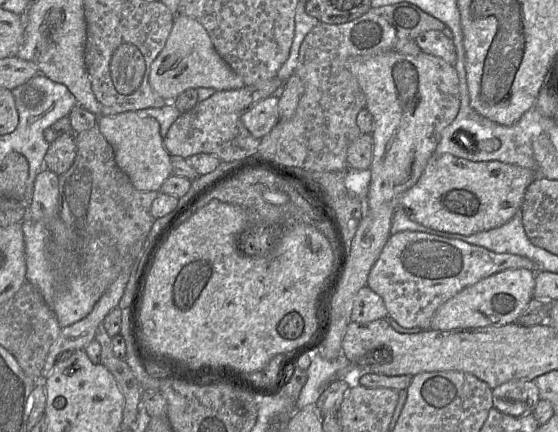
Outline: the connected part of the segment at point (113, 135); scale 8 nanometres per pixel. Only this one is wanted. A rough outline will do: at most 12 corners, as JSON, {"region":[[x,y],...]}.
{"region":[[136,111],[98,116],[117,166],[159,191],[171,155],[159,122]]}

